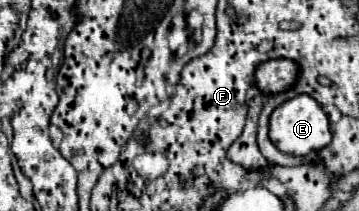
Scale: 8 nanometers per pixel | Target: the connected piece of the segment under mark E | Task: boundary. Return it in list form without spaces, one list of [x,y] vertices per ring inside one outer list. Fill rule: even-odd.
[[[306,94],[294,96],[294,98],[286,100],[284,104],[280,104],[272,112],[272,116],[270,116],[270,140],[274,142],[274,146],[280,152],[286,152],[286,154],[306,156],[310,152],[318,152],[320,148],[330,144],[328,116],[314,98],[310,98]]]

